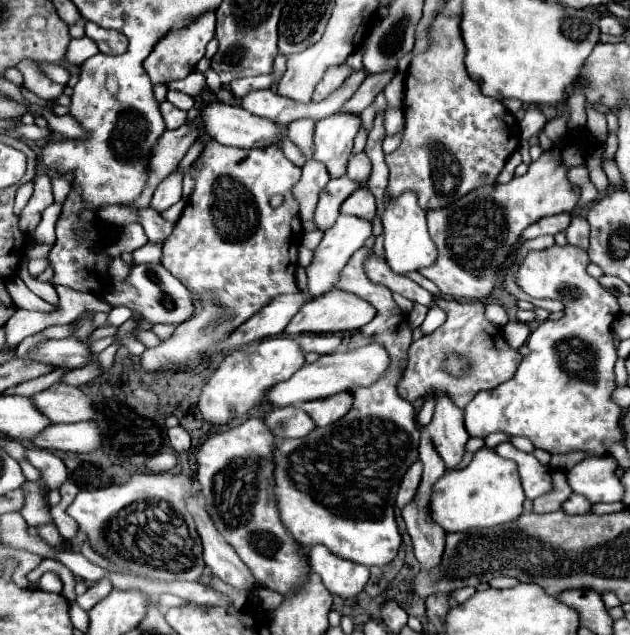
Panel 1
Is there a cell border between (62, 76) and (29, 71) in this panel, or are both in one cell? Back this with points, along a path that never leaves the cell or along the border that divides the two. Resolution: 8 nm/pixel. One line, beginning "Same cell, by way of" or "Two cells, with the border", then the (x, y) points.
Two cells, with the border (36, 63), (39, 70), (41, 70), (42, 73), (46, 74), (46, 77), (49, 77), (52, 81), (55, 81), (56, 83), (64, 84), (66, 87)

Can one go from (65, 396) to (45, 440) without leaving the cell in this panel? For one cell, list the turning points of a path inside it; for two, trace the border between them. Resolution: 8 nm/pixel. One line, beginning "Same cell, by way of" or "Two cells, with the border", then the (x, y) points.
Two cells, with the border (51, 424), (79, 423), (82, 421), (94, 420)

